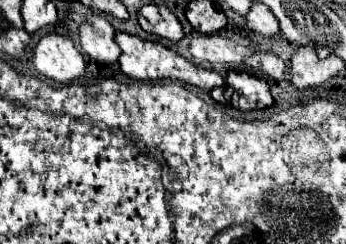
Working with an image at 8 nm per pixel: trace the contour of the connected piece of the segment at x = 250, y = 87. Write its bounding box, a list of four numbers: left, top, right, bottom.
[225,72,273,112]

